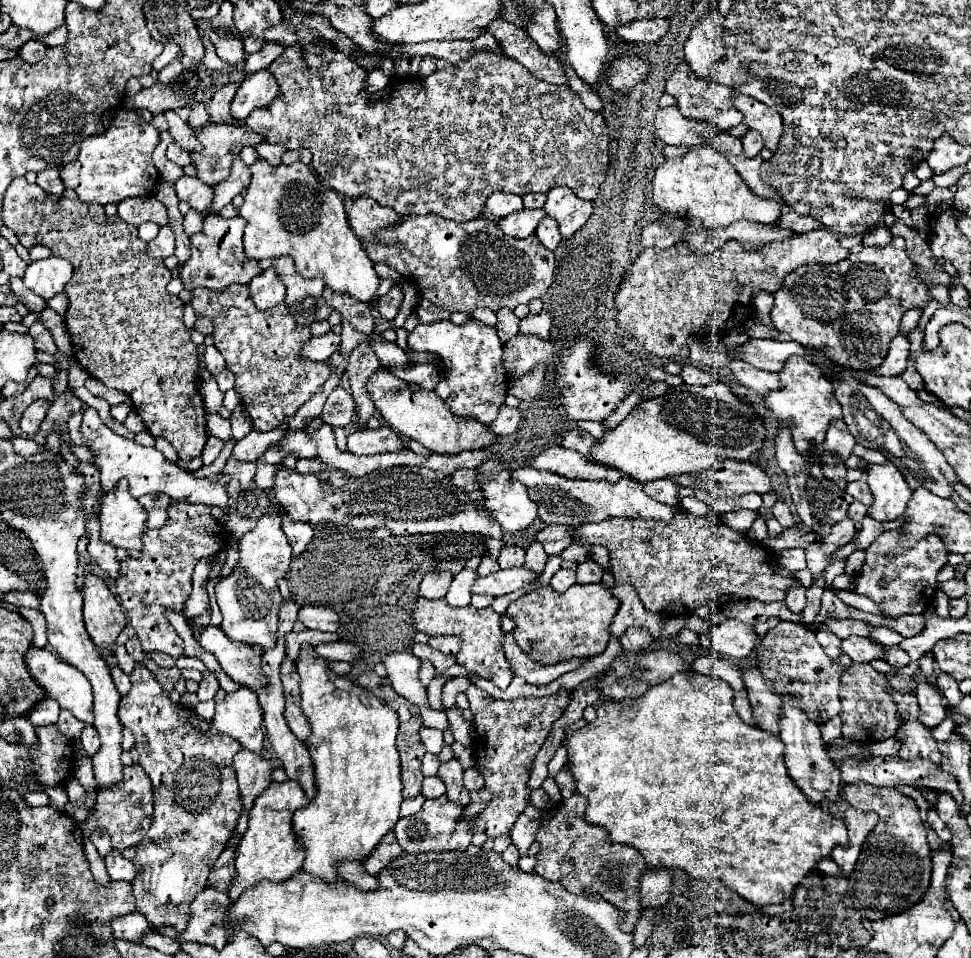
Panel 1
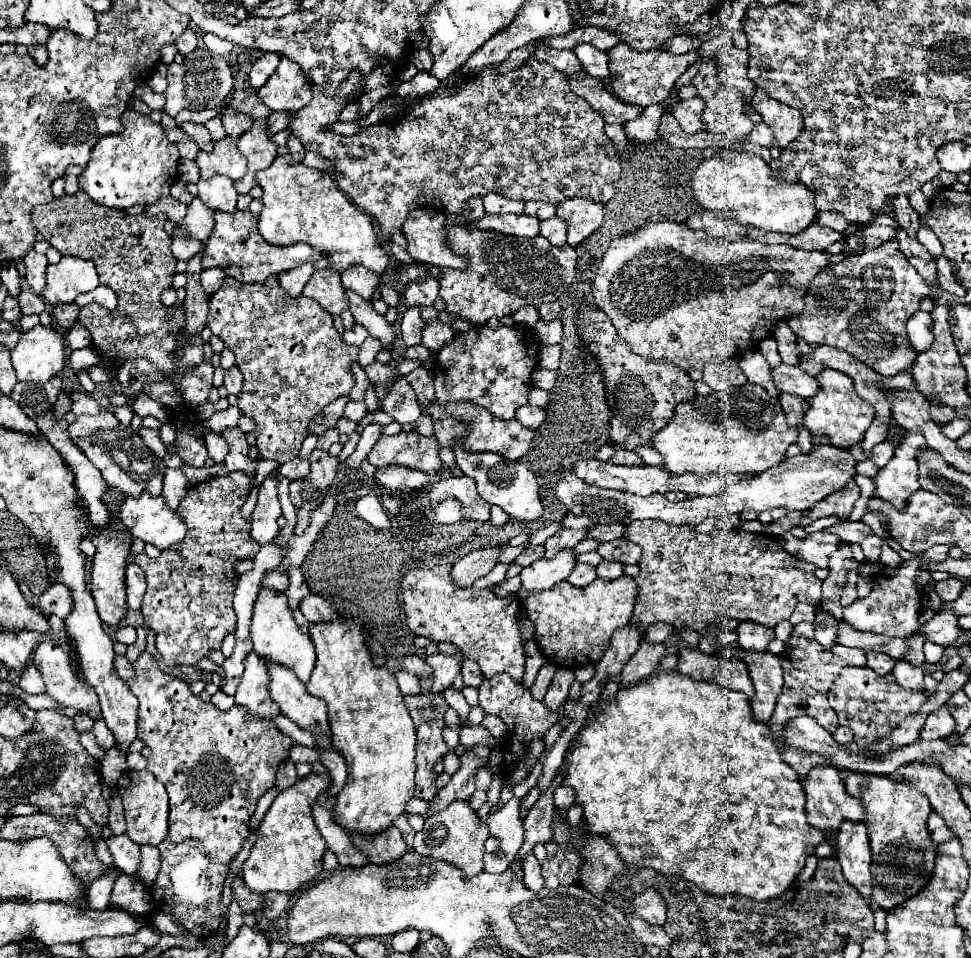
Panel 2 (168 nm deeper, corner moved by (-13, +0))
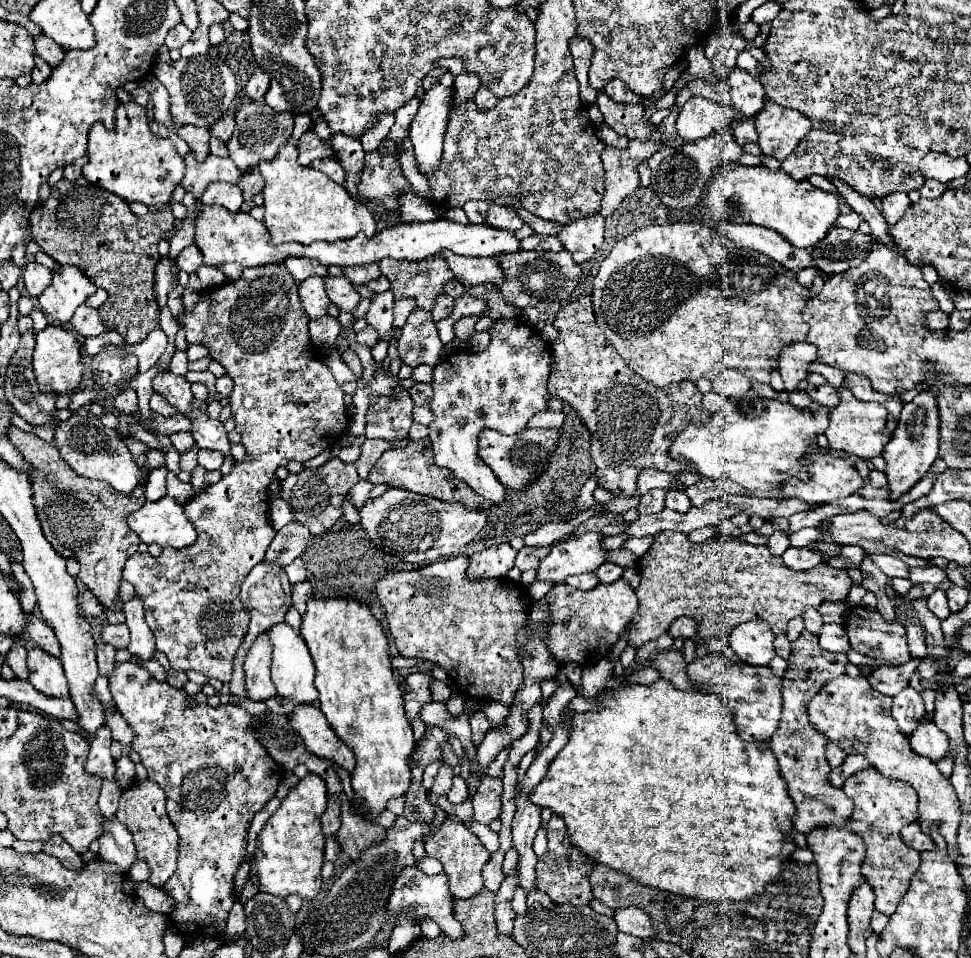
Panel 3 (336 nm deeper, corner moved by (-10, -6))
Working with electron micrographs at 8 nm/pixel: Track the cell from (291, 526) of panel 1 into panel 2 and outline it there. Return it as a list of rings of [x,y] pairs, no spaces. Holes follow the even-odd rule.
[[[314,449],[308,457],[310,473],[304,479],[296,479],[290,483],[290,499],[298,509],[298,525],[294,529],[296,535],[302,535],[310,525],[310,513],[324,501],[340,475],[340,459]]]

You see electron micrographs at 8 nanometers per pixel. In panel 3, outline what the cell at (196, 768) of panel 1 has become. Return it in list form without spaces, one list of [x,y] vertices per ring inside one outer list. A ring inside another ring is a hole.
[[[133,661],[115,665],[109,689],[119,713],[135,733],[131,749],[139,753],[149,779],[165,791],[167,815],[179,833],[177,871],[161,887],[175,901],[173,911],[167,913],[167,921],[187,941],[219,937],[233,905],[233,877],[245,855],[251,819],[275,795],[283,769],[259,743],[251,727],[251,715],[243,705],[227,703],[213,709],[207,703],[189,703],[185,691],[171,687],[167,681],[157,681],[147,669]]]

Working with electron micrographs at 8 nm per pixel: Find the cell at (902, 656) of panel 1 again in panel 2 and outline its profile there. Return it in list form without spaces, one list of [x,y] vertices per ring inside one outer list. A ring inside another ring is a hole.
[[[898,661],[894,669],[894,679],[900,687],[910,689],[910,691],[924,691],[924,673],[920,667],[912,667],[906,661]]]

